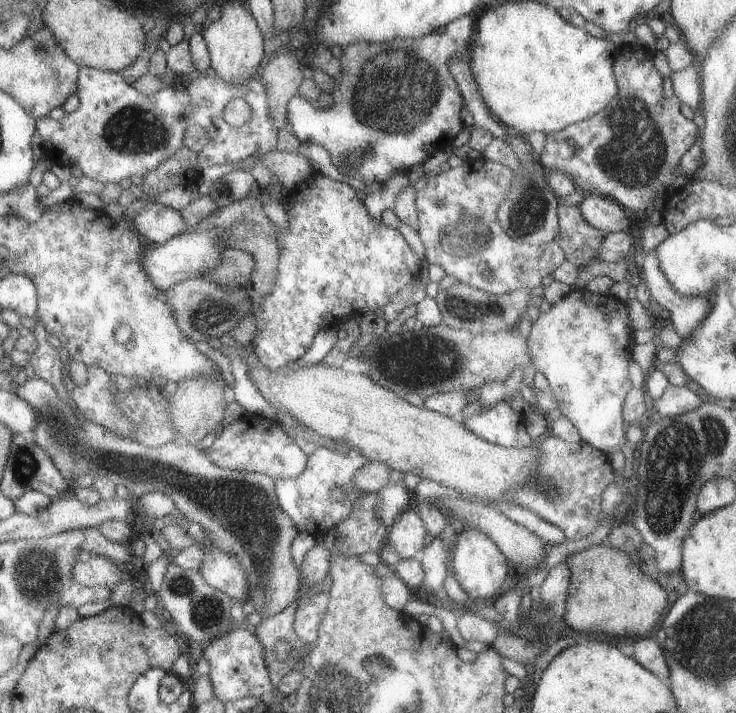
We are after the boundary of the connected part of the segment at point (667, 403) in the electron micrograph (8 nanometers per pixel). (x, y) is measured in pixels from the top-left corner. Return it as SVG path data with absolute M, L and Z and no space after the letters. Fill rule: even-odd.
M670 385L657 400L651 400L661 417L676 417L702 404L701 396L687 387Z

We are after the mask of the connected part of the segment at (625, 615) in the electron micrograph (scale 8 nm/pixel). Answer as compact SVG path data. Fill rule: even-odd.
M596 544L584 548L580 552L570 554L567 557L568 564L572 566L572 580L570 582L567 602L561 610L563 620L578 635L584 633L605 634L606 636L648 637L654 626L658 626L658 620L667 605L667 596L660 581L655 581L651 576L641 572L640 568L634 564L630 555L626 552Z

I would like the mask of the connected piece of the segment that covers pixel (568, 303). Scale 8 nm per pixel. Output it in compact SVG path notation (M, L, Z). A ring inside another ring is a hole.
M581 285L570 290L557 304L552 304L548 312L541 314L527 339L531 362L536 371L548 379L562 415L576 426L581 441L606 454L610 450L620 450L622 444L628 444L622 408L628 392L632 390L628 365L635 347L631 343L634 338L632 331L627 301L618 300L609 293L595 294Z

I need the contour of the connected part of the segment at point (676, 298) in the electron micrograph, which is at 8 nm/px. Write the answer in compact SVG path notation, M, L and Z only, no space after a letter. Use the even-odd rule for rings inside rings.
M654 250L650 254L645 255L644 264L640 269L639 277L637 278L650 292L650 300L656 306L659 311L666 313L667 321L674 326L674 329L684 342L690 342L692 340L692 334L694 334L694 328L700 326L700 322L704 320L708 312L712 312L712 298L710 296L681 296L672 288L672 284L668 283L668 280L664 277L664 274L660 271L660 264L654 256Z

